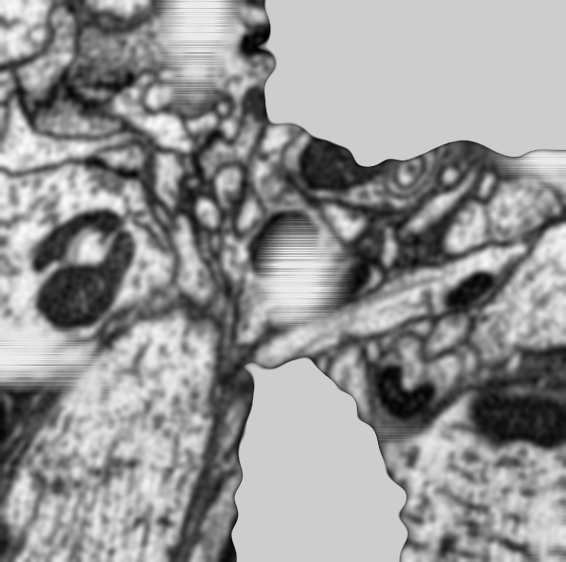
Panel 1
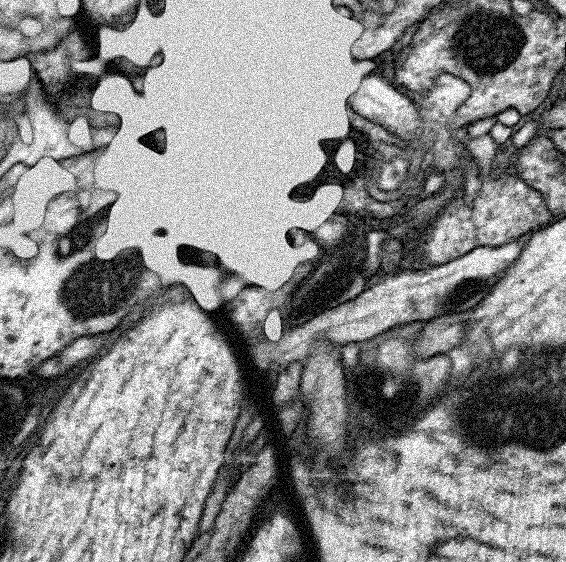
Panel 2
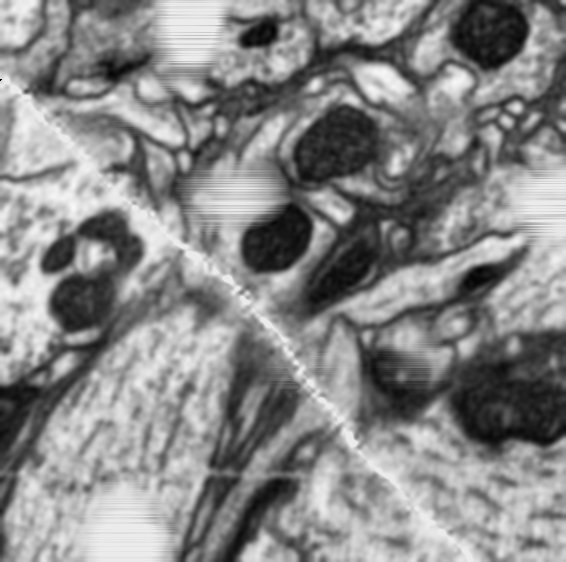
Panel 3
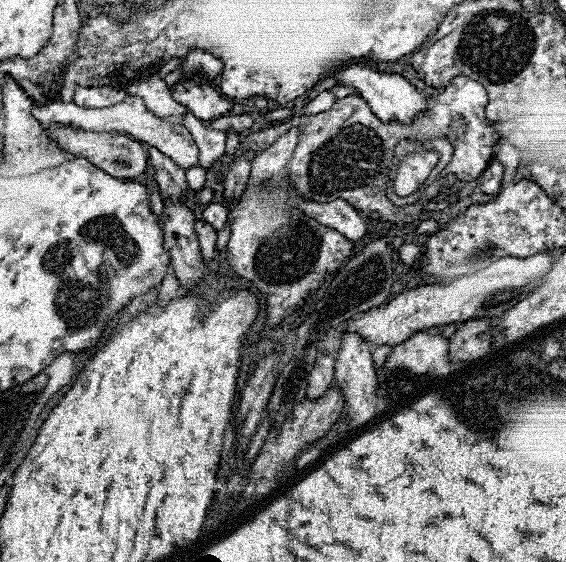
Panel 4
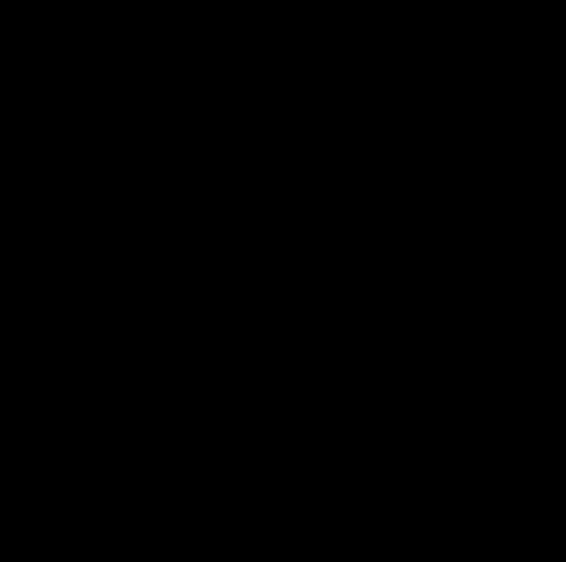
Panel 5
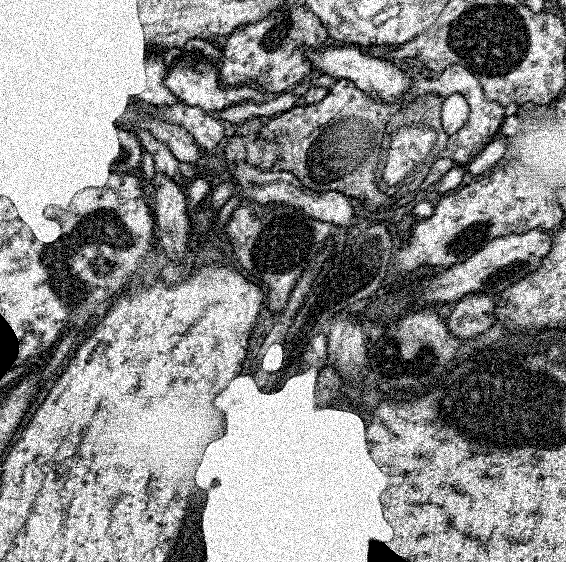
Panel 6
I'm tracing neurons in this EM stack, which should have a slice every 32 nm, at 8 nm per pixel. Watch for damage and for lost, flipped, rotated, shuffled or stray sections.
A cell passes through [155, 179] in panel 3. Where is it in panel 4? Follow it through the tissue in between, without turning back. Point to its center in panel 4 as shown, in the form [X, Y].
[173, 181]

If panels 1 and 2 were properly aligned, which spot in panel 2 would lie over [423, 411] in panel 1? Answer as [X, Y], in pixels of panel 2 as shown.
[407, 417]

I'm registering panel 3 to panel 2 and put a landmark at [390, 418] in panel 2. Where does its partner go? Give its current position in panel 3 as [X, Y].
[402, 405]

